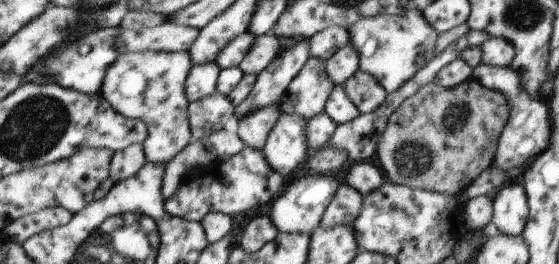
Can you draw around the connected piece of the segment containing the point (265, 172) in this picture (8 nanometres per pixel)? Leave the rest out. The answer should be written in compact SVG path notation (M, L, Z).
M244 146L228 160L215 161L188 172L174 196L163 202L162 206L172 216L201 223L202 218L210 212L222 212L233 217L248 210L270 206L283 192L286 183L287 180L266 162L262 150Z

